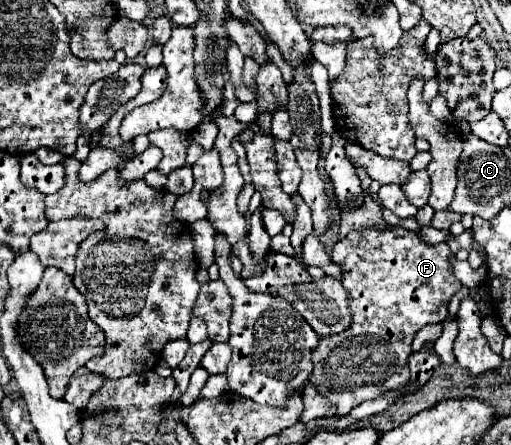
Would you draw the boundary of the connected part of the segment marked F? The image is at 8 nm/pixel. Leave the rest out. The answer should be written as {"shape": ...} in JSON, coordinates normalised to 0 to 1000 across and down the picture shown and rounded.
{"shape":[[[785,508],[683,521],[656,548],[648,584],[667,598],[667,638],[687,674],[687,737],[656,755],[628,760],[624,778],[613,791],[613,836],[605,845],[605,858],[613,858],[620,881],[659,917],[659,935],[679,935],[695,912],[714,899],[730,899],[753,876],[796,872],[796,800],[804,796],[808,751],[840,724],[867,724],[883,665],[902,647],[902,634],[886,620],[875,589],[879,575],[883,566],[871,544],[836,553],[812,521],[800,521]]]}

